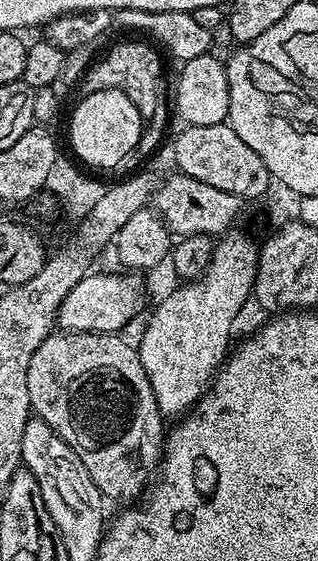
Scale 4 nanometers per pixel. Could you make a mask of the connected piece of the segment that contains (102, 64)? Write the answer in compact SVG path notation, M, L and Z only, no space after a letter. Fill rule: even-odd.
M121 41L105 58L94 60L86 69L84 76L81 77L79 85L85 93L94 93L95 91L107 91L108 89L118 89L127 95L127 99L131 99L131 103L135 103L135 107L139 111L142 122L144 122L141 138L139 143L135 143L135 147L131 151L127 151L127 155L123 155L123 159L119 159L116 172L121 175L132 175L142 168L141 165L157 148L161 145L161 136L165 133L165 105L167 109L167 97L161 94L161 57L148 45L150 42L145 41Z

